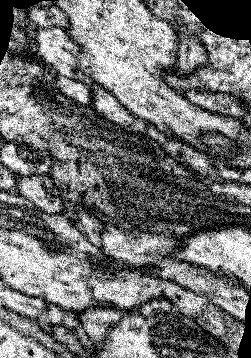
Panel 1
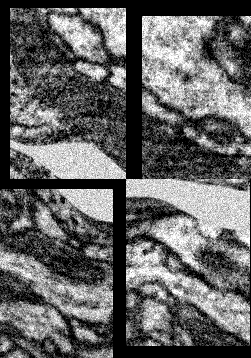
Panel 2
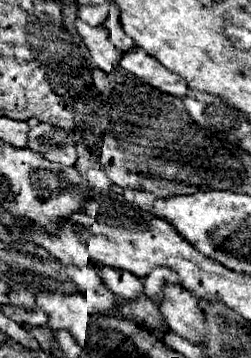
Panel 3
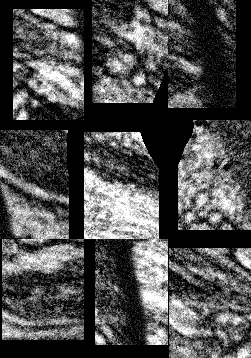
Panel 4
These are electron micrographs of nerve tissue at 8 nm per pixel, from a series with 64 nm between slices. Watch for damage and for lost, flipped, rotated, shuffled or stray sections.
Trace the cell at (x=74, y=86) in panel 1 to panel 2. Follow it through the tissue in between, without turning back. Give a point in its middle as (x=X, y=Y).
(x=98, y=73)

